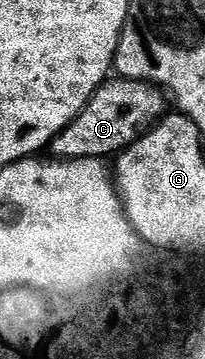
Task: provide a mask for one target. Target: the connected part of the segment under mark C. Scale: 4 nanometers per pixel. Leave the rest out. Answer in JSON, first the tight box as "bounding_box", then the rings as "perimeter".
{"bounding_box":[51,78,165,159],"perimeter":[[[116,78],[102,84],[97,93],[69,126],[54,138],[51,152],[61,159],[109,158],[133,146],[165,115],[165,91],[150,83]]]}

